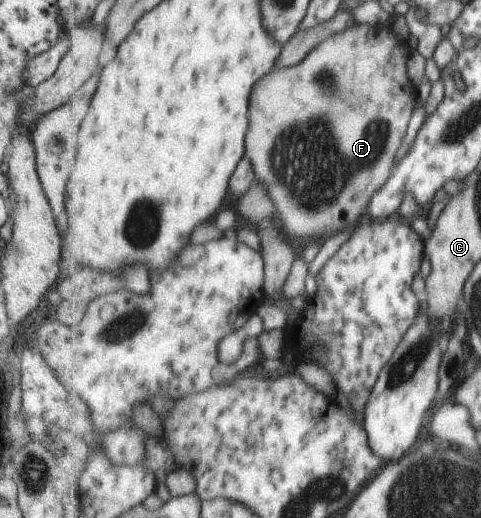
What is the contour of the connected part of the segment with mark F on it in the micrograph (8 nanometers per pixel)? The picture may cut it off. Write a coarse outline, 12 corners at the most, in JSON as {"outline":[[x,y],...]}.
{"outline":[[329,34],[252,90],[247,158],[292,237],[365,219],[416,46]]}

